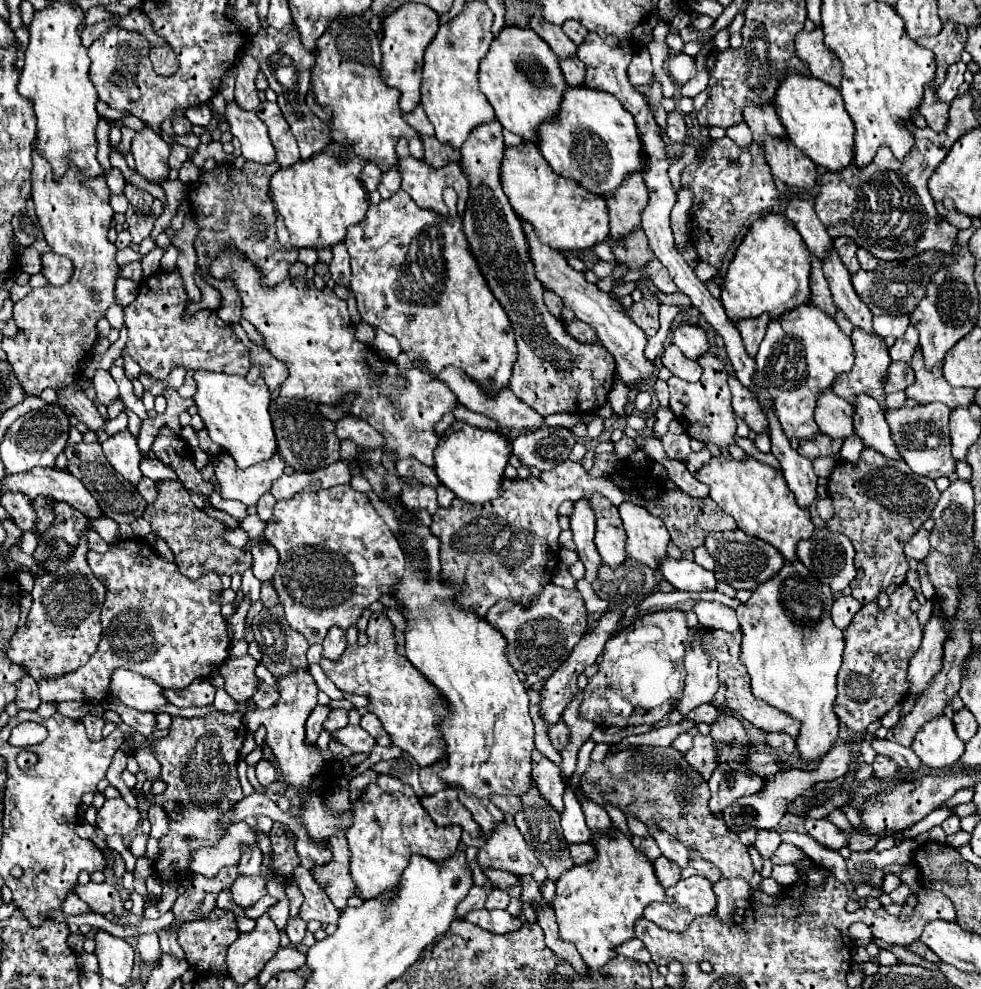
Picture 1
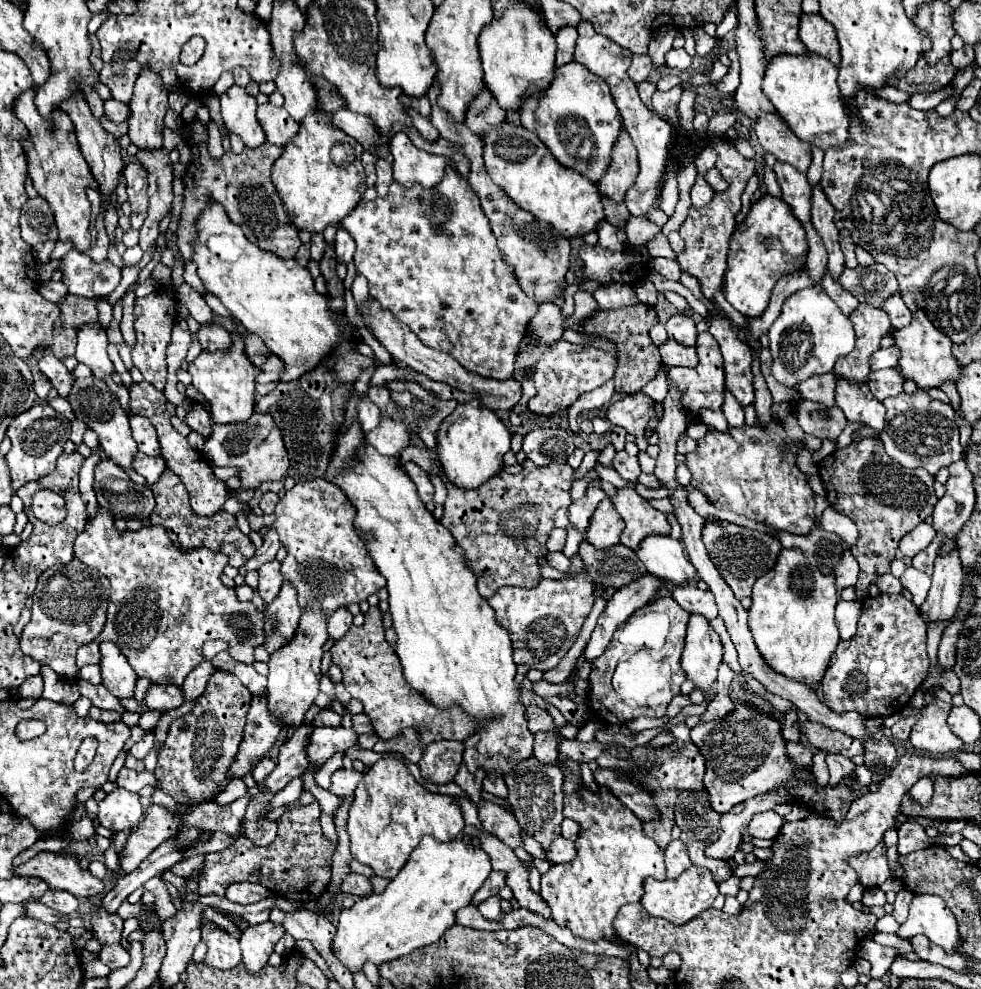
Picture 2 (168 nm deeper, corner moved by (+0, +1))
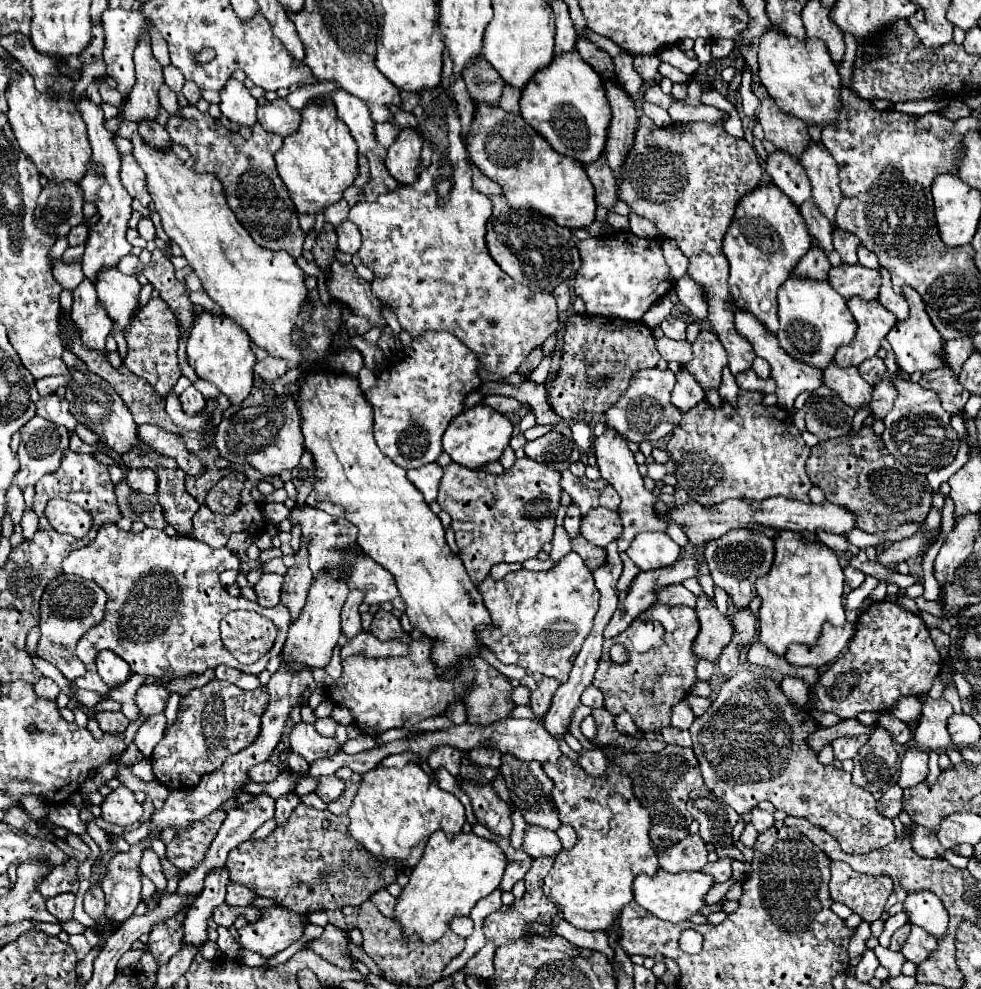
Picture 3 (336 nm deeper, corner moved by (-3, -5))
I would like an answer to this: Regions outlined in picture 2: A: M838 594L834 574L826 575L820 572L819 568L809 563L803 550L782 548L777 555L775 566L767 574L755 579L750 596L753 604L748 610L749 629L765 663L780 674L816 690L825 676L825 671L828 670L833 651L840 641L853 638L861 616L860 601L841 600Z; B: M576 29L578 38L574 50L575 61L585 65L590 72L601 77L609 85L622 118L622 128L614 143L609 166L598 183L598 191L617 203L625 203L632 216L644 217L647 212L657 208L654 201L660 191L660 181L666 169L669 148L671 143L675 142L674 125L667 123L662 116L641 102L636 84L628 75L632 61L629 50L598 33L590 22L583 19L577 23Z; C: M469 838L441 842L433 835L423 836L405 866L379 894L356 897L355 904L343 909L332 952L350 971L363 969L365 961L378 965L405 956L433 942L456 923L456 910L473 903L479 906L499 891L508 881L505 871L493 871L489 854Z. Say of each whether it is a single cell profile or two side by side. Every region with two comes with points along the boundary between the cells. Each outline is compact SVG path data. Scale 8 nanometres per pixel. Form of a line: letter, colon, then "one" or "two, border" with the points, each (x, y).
A: two, border (840, 599), (833, 612), (840, 640)
B: two, border (623, 126), (636, 149), (639, 171), (633, 183), (624, 194), (624, 202)
C: two, border (492, 870), (473, 894), (472, 902)

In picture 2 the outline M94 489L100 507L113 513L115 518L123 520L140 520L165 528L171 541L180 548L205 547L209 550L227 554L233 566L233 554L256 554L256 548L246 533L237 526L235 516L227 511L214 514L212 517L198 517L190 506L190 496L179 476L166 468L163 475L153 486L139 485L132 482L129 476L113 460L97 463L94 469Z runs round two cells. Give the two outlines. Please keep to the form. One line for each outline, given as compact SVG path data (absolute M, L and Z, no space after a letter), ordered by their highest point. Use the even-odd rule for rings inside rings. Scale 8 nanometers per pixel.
M104 460L97 463L94 469L94 489L97 502L100 507L106 508L113 513L115 518L123 520L140 520L149 522L150 516L155 509L156 501L151 488L146 485L139 485L132 482L129 476L113 460Z
M166 468L157 482L150 486L156 501L155 509L150 516L150 524L159 525L169 533L171 541L180 548L205 547L209 550L227 554L229 563L233 566L233 554L256 554L256 548L246 533L237 526L235 516L227 511L214 514L212 517L198 517L190 506L190 496L179 476Z

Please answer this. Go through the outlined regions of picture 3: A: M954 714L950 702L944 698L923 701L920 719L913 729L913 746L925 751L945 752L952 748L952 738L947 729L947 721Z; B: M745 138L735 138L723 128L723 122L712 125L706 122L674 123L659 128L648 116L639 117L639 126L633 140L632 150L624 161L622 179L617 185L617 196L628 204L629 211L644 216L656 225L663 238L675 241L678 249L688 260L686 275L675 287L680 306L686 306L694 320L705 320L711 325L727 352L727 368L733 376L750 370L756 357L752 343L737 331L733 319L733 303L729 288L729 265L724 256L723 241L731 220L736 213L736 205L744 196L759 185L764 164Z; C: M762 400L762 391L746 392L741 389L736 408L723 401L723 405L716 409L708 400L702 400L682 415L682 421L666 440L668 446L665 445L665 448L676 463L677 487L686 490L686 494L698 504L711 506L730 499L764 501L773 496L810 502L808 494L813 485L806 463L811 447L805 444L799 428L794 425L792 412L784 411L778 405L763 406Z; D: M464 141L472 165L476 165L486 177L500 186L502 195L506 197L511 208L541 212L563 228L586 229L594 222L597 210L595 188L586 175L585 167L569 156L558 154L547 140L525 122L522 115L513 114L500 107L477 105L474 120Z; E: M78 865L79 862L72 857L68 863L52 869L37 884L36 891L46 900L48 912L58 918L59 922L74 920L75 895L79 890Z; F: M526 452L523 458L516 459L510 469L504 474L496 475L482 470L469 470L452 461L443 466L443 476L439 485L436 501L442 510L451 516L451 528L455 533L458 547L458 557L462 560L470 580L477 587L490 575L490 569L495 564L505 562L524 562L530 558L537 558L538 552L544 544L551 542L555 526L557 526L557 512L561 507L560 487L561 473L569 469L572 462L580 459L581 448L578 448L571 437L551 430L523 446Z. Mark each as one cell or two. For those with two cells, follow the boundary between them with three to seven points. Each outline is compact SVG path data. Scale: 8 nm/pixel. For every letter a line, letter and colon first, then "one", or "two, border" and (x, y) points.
A: one
B: two, border (688, 272), (691, 279), (699, 285), (706, 297), (707, 318)
C: one
D: one
E: two, border (74, 895), (71, 892), (57, 893), (46, 900)
F: two, border (526, 455), (552, 467), (560, 473)

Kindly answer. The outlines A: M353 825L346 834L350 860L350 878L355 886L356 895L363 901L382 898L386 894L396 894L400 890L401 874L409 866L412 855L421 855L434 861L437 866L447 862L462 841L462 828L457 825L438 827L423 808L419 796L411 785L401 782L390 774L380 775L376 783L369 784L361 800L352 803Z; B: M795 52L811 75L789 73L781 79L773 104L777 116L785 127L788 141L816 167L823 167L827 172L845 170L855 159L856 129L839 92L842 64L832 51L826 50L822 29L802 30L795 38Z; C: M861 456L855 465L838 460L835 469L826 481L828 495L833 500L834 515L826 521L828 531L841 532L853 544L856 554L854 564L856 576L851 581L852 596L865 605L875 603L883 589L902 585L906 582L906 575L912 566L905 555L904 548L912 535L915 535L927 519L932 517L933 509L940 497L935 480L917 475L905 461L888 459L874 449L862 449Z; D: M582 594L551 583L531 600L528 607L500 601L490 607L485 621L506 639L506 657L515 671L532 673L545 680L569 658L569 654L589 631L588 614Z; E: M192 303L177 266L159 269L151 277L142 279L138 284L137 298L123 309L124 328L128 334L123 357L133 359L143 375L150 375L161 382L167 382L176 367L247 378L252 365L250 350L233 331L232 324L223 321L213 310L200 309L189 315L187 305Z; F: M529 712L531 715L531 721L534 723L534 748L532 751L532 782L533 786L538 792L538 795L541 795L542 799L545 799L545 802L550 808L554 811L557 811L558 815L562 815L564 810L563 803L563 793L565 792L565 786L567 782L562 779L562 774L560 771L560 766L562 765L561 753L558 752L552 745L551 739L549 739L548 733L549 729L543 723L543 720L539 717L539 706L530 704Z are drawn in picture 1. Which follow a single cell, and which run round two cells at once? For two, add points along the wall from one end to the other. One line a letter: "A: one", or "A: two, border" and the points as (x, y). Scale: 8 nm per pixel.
A: one
B: two, border (810, 75), (824, 82), (838, 88)
C: one
D: one
E: one
F: two, border (535, 749), (540, 750), (559, 767)

